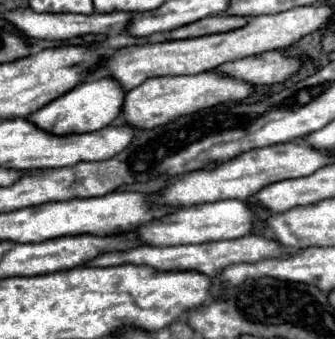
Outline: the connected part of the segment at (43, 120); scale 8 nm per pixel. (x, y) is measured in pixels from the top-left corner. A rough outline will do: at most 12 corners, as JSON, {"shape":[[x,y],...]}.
{"shape":[[103,75],[41,107],[55,135],[89,133],[123,111],[125,89]]}

